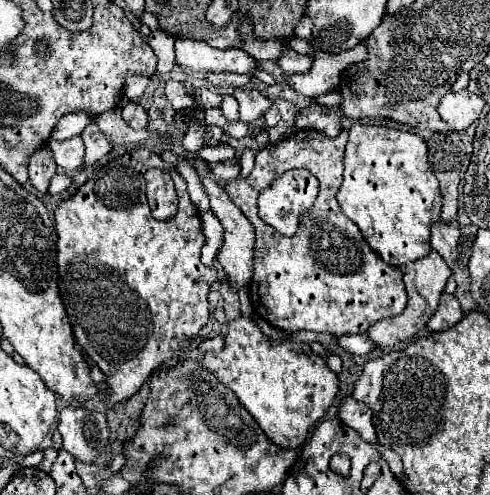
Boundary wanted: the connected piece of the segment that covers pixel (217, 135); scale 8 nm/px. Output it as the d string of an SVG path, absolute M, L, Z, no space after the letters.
M209 126L206 129L204 135L204 142L207 146L215 147L220 143L221 135L222 135L222 128L216 126Z

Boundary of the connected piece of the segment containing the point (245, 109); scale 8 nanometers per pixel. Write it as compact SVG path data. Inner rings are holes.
M235 89L233 97L239 103L239 121L243 123L255 121L257 117L265 115L265 111L273 105L265 95L253 89Z

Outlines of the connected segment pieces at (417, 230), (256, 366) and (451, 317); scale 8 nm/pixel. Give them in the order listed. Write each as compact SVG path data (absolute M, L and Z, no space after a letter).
M357 121L349 129L349 141L345 145L343 165L345 165L343 183L337 191L337 199L343 213L361 229L371 249L385 263L393 267L425 257L431 251L429 227L433 221L439 219L439 213L441 213L439 181L429 167L425 141L415 133L407 133L407 131L391 129L391 127L363 125Z
M249 314L242 315L229 324L225 347L219 353L205 353L203 367L237 395L275 445L299 449L309 427L327 413L339 391L339 379L307 343L289 341L277 345L259 331Z
M443 293L441 301L439 301L439 307L437 307L435 315L429 319L427 327L431 331L445 331L445 329L453 327L461 317L463 317L463 311L461 311L459 301L453 295Z

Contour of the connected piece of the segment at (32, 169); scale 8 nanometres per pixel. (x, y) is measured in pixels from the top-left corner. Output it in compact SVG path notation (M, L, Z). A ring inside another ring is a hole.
M41 147L31 155L29 161L29 181L31 185L39 191L39 193L47 193L47 185L51 181L51 177L55 175L55 161L53 161L53 153L49 147Z

